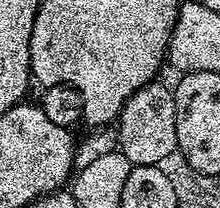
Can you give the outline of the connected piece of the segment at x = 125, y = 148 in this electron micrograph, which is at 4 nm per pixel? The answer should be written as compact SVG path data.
M154 81L140 87L124 103L115 125L115 141L130 166L152 167L163 163L177 151L178 133L175 126L175 101L172 90Z

